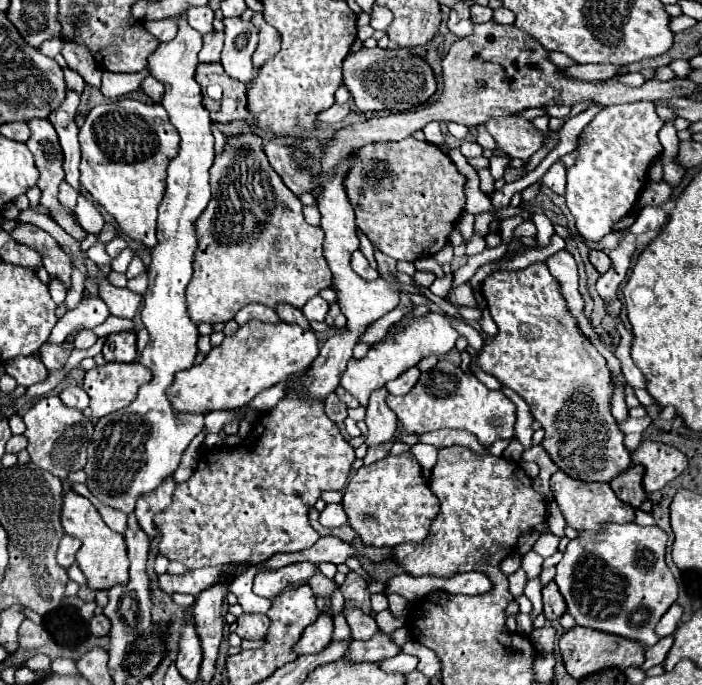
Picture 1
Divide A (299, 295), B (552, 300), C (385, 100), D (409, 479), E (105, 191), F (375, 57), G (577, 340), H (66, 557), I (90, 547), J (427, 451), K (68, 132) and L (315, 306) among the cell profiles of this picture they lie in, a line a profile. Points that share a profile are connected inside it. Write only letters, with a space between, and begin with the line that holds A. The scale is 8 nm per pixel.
A
B G
C F
D
E
H
I
J
K
L

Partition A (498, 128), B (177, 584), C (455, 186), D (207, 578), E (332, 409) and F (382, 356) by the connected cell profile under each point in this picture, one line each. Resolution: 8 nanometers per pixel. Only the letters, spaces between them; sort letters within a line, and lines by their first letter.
A
B D
C
E
F

